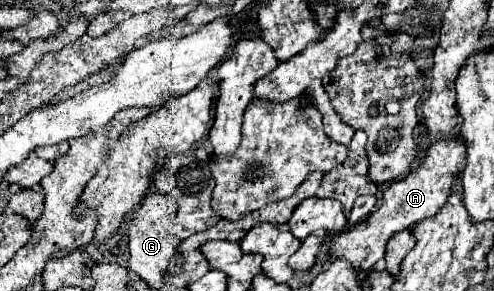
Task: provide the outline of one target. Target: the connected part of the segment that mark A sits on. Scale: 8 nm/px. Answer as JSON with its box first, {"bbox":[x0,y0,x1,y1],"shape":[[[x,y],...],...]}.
{"bbox":[327,135,465,273],"shape":[[[461,135],[449,139],[437,139],[435,143],[429,145],[425,157],[421,157],[421,163],[413,167],[405,179],[399,179],[387,187],[381,203],[365,221],[353,225],[351,229],[331,239],[327,255],[349,261],[353,269],[357,269],[359,273],[369,273],[373,265],[385,255],[387,239],[393,233],[435,215],[445,205],[445,199],[451,193],[451,187],[459,179],[463,169],[465,169],[465,139]]]}

